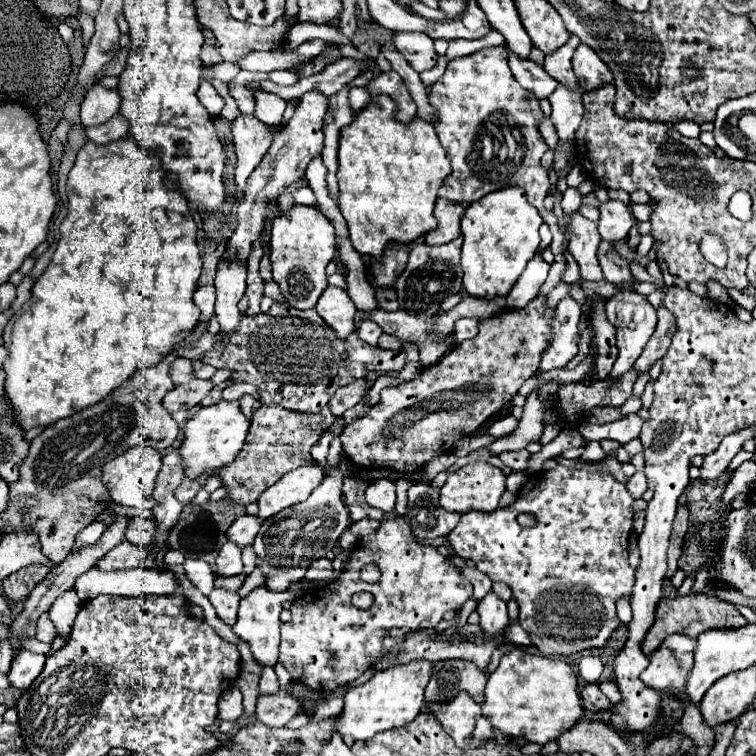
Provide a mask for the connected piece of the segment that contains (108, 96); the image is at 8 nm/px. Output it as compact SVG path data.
M101 85L91 87L83 105L81 105L81 123L89 125L103 125L119 111L119 93L113 89L105 89Z

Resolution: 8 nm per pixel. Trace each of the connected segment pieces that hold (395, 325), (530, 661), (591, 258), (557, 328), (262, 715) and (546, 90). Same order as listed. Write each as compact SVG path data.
M457 307L451 309L451 311L447 311L447 313L441 313L439 319L437 319L437 323L431 323L431 319L421 321L421 319L417 319L417 317L413 317L413 315L405 313L405 311L387 313L387 311L381 311L381 309L373 309L373 311L361 311L361 309L359 309L357 315L359 315L359 319L371 319L371 321L375 321L385 333L397 335L401 341L411 341L411 343L415 343L415 345L419 347L419 361L421 361L421 365L424 368L429 367L429 365L435 365L435 363L451 349L445 339L447 339L447 335L453 333L453 321L459 319Z
M515 647L501 657L497 671L489 675L481 709L489 723L505 735L515 739L525 737L531 743L545 745L547 741L557 739L559 733L571 727L581 715L577 675L573 667L561 659L531 655Z
M575 211L569 215L567 235L569 235L569 251L577 259L583 279L599 281L603 275L597 263L597 247L601 243L597 225L585 219L579 211Z
M573 299L559 301L555 323L553 323L555 337L551 341L551 349L547 349L541 359L539 373L551 371L551 369L561 369L577 355L579 349L577 349L575 337L579 331L579 327L577 327L579 317L581 317L581 307L577 301L573 301Z
M279 689L275 695L261 695L257 699L257 719L269 727L285 727L287 721L301 711L299 699L289 695L289 691Z
M507 47L505 49L507 49L509 69L511 69L511 73L515 75L515 79L519 81L521 87L533 91L535 97L539 97L539 99L541 97L549 97L555 91L559 81L553 79L551 75L547 75L547 71L543 71L541 65L537 65L531 59L521 59L511 49Z

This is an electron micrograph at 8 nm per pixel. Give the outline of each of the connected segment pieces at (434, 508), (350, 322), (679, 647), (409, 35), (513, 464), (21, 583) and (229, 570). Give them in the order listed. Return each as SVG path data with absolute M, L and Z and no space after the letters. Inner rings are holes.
M413 483L409 503L403 515L417 537L435 539L449 535L459 521L459 513L449 513L439 507L439 491L429 483Z
M329 285L317 301L317 313L337 333L339 339L349 337L355 331L355 303L351 303L345 289Z
M675 633L663 639L663 643L649 655L649 665L641 673L641 681L651 689L671 687L683 695L683 687L693 669L693 653L697 639Z
M398 31L393 37L393 45L403 53L417 73L431 69L438 59L433 49L433 39L425 33Z
M525 449L523 451L505 451L505 453L499 453L499 459L513 471L527 471L529 453Z
M27 565L15 573L11 573L7 579L3 579L3 591L11 601L21 601L31 593L31 587L35 587L35 583L39 583L39 579L43 579L43 575L47 575L47 565Z
M227 539L217 555L217 575L239 575L243 573L243 561L241 561L241 547L237 543L233 543L231 539Z

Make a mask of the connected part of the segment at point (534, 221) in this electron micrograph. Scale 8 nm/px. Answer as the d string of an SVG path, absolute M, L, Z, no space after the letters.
M503 187L491 191L479 201L465 207L461 219L463 233L463 287L473 297L495 297L507 295L519 275L525 271L527 263L535 257L541 243L539 227L543 219L539 211L527 201L521 187Z

